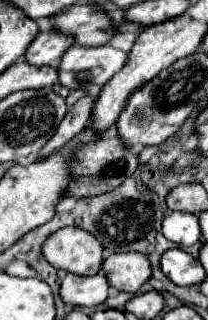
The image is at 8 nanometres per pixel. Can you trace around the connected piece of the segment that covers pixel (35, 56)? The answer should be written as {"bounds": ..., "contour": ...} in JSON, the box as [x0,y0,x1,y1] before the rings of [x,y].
{"bounds":[25,28,73,66],"contour":[[[51,28],[37,34],[25,54],[25,60],[33,66],[55,66],[71,46],[73,36],[61,36],[61,32],[53,32]]]}

